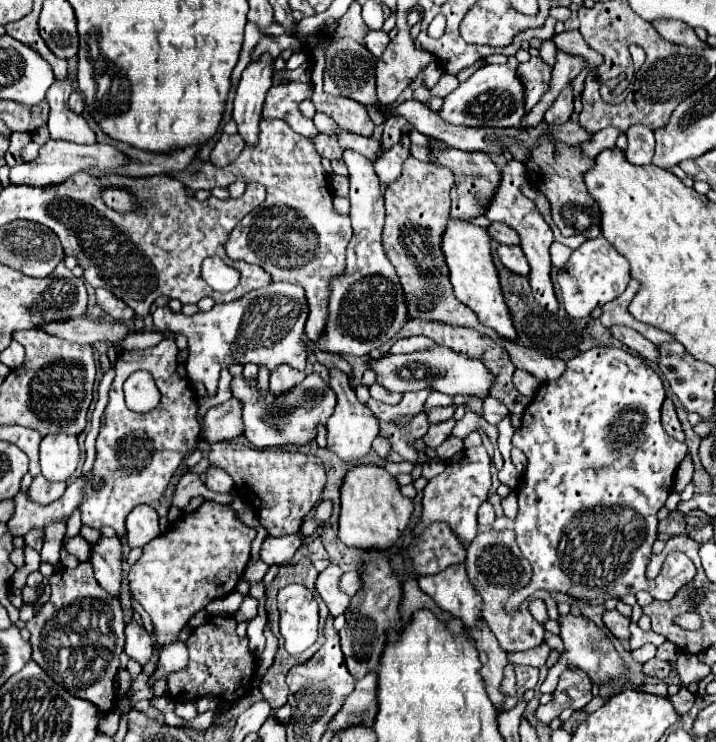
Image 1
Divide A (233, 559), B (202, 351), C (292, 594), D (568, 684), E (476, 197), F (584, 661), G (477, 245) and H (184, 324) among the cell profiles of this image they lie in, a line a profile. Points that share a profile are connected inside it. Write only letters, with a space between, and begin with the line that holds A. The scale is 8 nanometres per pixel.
A
B H
C
D
E
F
G

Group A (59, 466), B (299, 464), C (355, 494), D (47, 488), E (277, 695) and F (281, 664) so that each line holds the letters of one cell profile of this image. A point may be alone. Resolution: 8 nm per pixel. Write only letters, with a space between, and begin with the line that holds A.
A
B
C
D
E F

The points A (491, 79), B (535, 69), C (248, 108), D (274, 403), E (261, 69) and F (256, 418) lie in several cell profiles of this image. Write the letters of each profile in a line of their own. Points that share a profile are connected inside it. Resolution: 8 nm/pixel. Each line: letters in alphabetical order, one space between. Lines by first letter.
A
B
C E
D F

